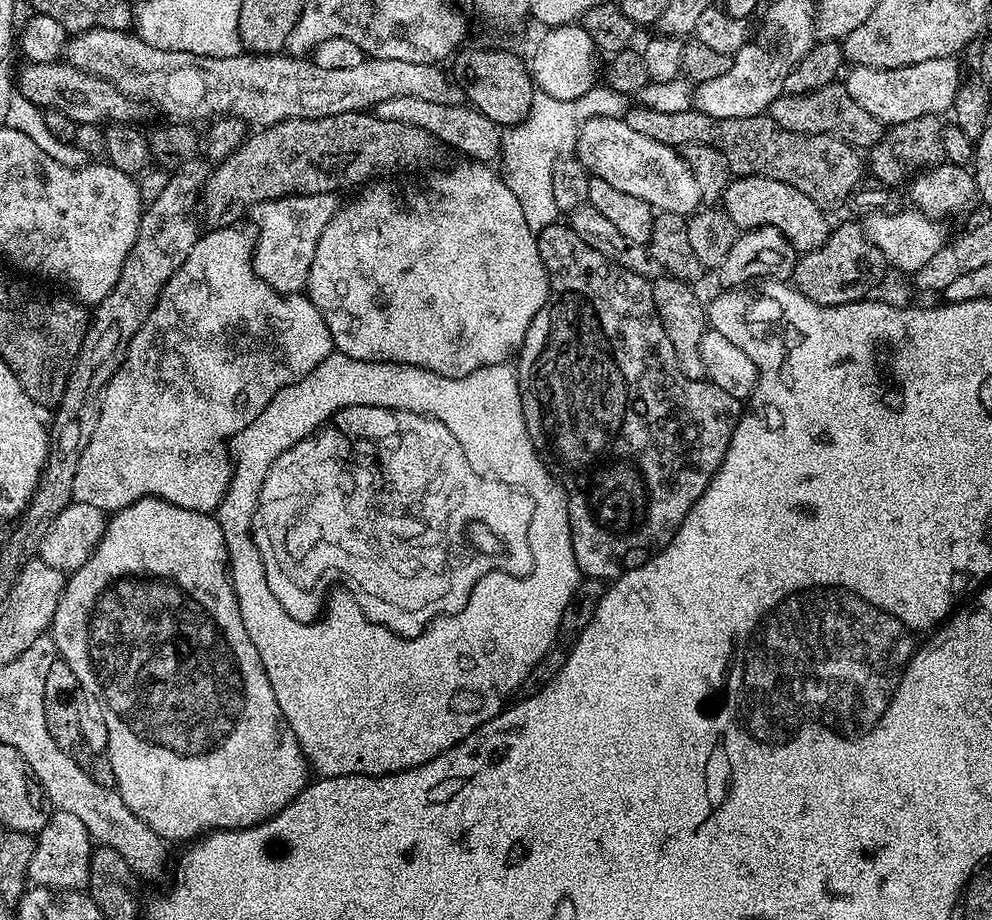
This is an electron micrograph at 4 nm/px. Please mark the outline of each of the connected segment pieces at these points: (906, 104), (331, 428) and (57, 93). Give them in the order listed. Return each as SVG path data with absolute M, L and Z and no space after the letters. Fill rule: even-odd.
M938 58L930 62L918 62L905 68L862 68L851 69L846 87L850 98L866 110L866 114L874 114L881 124L891 126L910 122L910 118L923 116L940 116L951 109L954 98L962 83L960 68L952 58Z
M350 406L338 410L330 417L321 428L316 429L311 436L308 436L302 442L298 442L294 446L290 446L290 450L286 450L274 462L274 466L270 466L270 470L266 474L266 482L262 482L262 490L258 494L258 502L254 510L254 516L250 525L252 533L252 541L258 550L258 554L262 558L262 566L266 570L266 586L270 588L270 594L274 596L278 602L278 606L282 606L282 610L286 610L286 614L290 618L294 618L299 624L310 624L321 619L322 611L320 607L324 604L324 595L328 592L331 584L341 584L346 591L352 595L351 603L368 620L374 621L375 624L381 624L383 628L389 628L395 636L402 636L406 640L412 640L415 636L420 636L424 629L432 623L433 620L441 616L452 616L458 610L462 610L466 606L466 602L470 598L470 594L474 590L474 586L483 576L491 572L505 572L508 576L525 577L532 571L532 546L530 543L530 533L532 530L532 515L534 514L534 506L532 505L532 497L527 492L520 491L519 488L512 488L508 484L503 484L501 480L487 480L485 476L480 476L475 470L468 465L466 458L462 454L462 446L458 446L458 438L454 438L454 434L450 434L450 430L446 430L446 426L442 426L442 422L433 420L431 416L419 416L416 412L397 412L395 408L379 408L378 406Z
M53 62L51 64L33 64L25 63L25 68L18 72L18 92L19 95L25 96L26 99L34 102L42 110L53 108L66 118L70 118L78 126L84 124L100 124L103 120L107 122L136 122L136 119L143 114L145 105L139 99L128 96L104 79L102 76L95 76L93 72L84 72L80 68L73 67L67 62Z

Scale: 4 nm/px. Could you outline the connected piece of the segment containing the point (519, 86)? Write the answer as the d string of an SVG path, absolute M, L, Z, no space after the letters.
M468 48L457 51L456 76L463 95L468 96L477 112L490 118L498 126L511 126L518 120L524 120L530 110L534 85L527 63L524 64L512 52L503 52L500 48Z

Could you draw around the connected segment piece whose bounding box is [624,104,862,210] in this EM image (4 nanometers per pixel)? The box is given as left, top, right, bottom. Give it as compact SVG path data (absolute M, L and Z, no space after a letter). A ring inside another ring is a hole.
M638 104L629 109L624 119L638 134L663 145L679 148L694 141L715 146L726 158L729 173L761 176L763 172L772 172L772 178L778 182L786 182L790 186L796 184L794 190L802 190L802 194L812 192L812 196L816 196L813 202L825 210L836 208L839 204L841 207L861 183L862 156L852 145L833 136L829 140L800 140L800 132L779 128L767 114L715 120L695 108L682 112L658 112Z

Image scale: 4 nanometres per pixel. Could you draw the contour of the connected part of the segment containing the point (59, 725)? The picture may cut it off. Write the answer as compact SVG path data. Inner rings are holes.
M59 658L53 660L50 666L50 674L46 674L46 690L44 691L46 726L50 730L50 738L54 738L54 742L58 742L58 746L67 756L74 758L74 762L79 768L86 770L86 774L90 774L90 778L94 778L94 782L110 788L115 785L116 779L114 778L114 770L108 761L108 735L106 734L106 726L104 725L104 721L94 711L90 700L90 705L88 705L88 700L84 697L80 684L82 684L81 677L76 676L74 670L70 670L70 666L66 666L64 660Z

